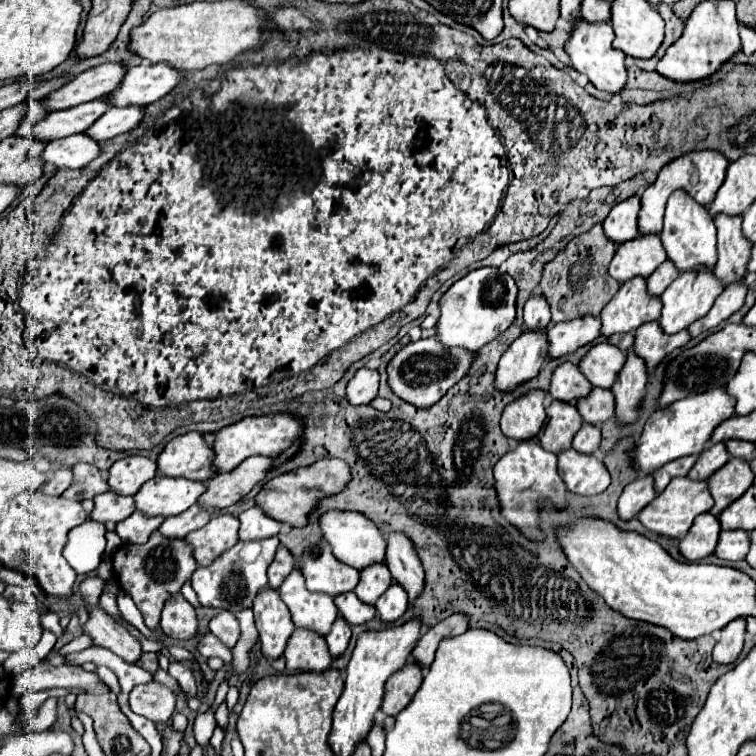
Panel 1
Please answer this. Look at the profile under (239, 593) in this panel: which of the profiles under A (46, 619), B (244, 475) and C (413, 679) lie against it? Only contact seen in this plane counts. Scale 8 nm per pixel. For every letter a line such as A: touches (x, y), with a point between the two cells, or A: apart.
A: apart
B: apart
C: apart

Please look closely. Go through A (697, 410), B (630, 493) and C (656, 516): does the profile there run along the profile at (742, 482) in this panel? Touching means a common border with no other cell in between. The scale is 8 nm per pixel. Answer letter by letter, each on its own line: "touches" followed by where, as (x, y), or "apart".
A: apart
B: apart
C: touches (710, 494)

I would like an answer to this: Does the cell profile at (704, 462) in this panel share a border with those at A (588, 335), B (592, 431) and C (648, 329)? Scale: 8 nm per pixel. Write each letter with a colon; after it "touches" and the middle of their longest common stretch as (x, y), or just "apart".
A: apart
B: apart
C: apart

